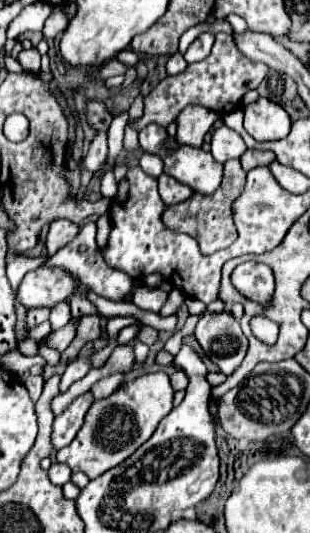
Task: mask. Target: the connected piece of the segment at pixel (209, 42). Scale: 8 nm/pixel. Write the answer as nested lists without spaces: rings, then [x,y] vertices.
[[[209,33],[199,35],[199,37],[189,45],[189,49],[185,51],[183,57],[185,57],[187,63],[197,63],[197,61],[201,61],[201,59],[205,59],[205,57],[209,55],[211,47],[213,47],[213,35],[209,35]]]

